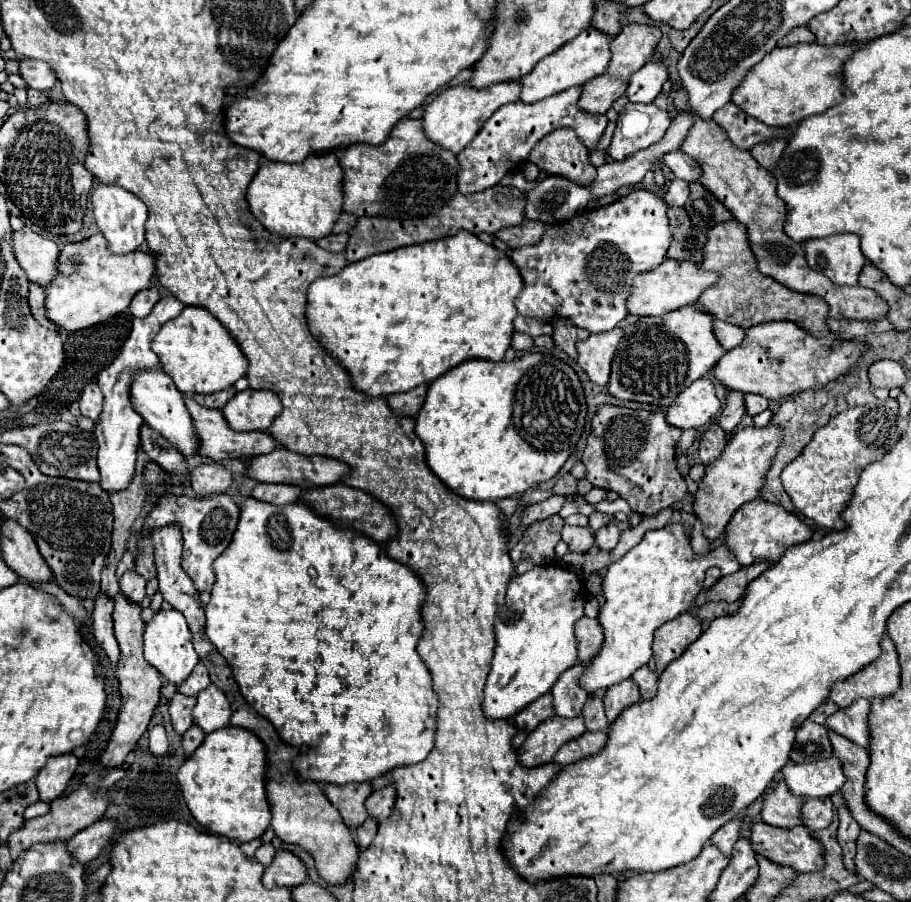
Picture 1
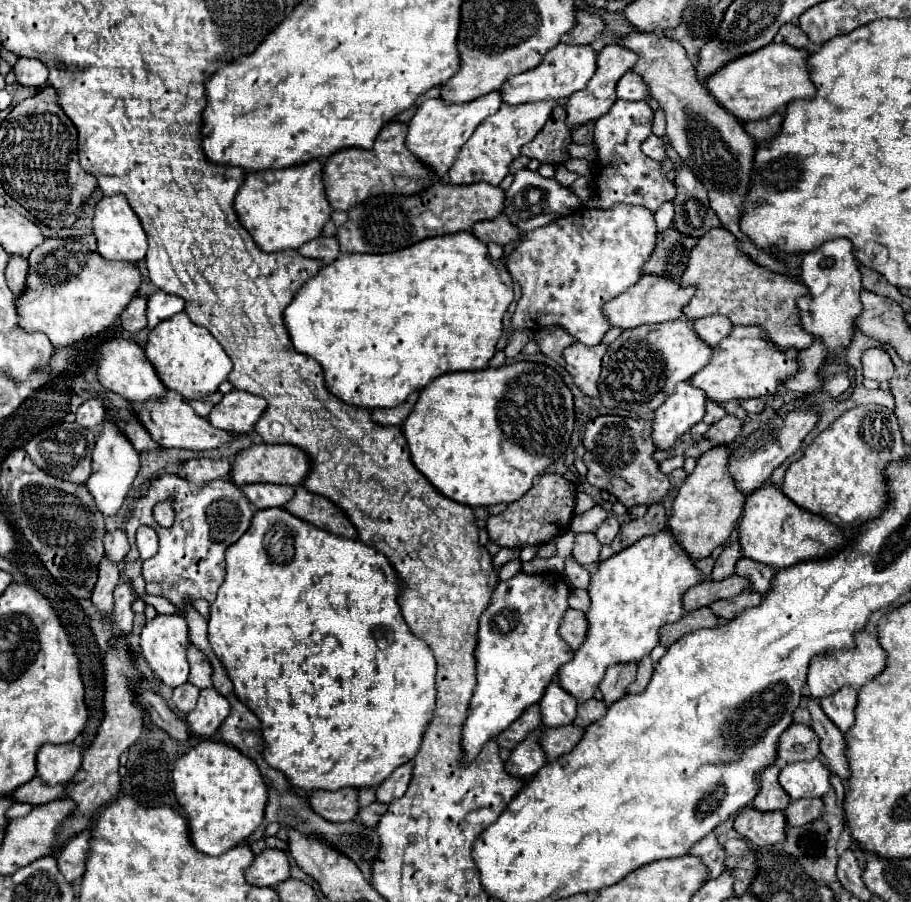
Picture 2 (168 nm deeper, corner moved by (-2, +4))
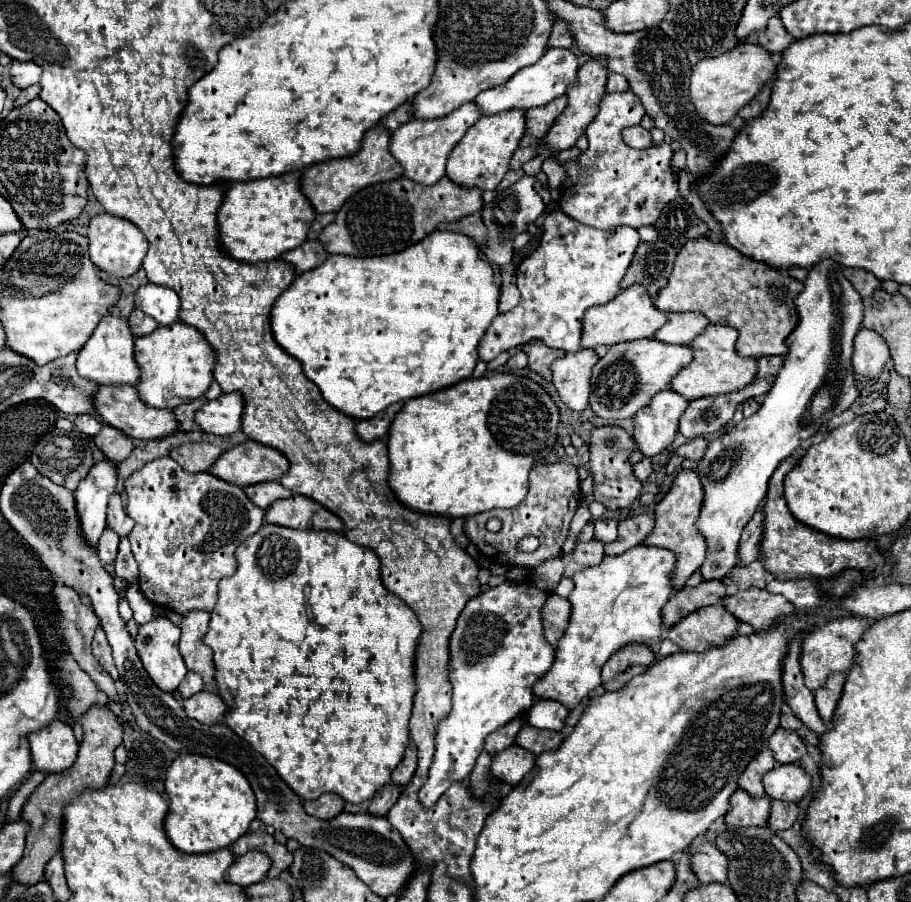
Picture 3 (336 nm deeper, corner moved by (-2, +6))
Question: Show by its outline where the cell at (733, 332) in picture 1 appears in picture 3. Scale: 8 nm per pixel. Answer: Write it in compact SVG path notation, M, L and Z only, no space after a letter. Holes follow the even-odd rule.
M671 312L667 324L661 330L657 330L655 338L669 344L689 344L693 342L693 338L703 334L703 330L709 324L711 322L707 322L707 318L703 318L703 314L699 312L681 312L681 314Z

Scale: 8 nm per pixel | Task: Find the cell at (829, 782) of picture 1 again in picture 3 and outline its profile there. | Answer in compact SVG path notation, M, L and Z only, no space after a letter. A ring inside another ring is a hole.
M783 764L767 772L763 784L769 798L799 802L811 790L811 776L799 764Z

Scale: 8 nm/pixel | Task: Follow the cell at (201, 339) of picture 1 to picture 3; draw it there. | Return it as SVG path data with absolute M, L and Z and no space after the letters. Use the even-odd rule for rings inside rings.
M179 320L169 326L159 326L155 332L135 338L135 360L141 366L139 394L141 400L153 408L175 408L193 398L201 398L213 378L215 350L203 342L203 334L195 332L191 326L183 326Z

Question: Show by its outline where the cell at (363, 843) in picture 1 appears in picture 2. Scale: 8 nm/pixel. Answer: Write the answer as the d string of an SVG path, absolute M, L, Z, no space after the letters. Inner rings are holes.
M375 802L375 804L359 810L359 820L363 820L363 824L367 824L369 828L375 828L385 812L387 812L387 804Z

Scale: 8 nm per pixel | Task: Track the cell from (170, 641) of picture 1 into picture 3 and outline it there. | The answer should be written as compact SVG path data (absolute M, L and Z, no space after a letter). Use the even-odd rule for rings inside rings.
M155 616L151 622L141 624L137 638L135 638L135 648L137 648L137 654L139 654L147 674L165 692L173 692L187 674L183 656L179 654L179 638L181 638L181 630L165 616Z

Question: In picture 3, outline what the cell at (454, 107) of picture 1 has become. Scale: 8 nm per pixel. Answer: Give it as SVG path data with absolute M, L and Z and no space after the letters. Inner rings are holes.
M469 102L467 106L461 106L459 110L447 114L447 118L435 118L435 120L413 118L391 134L391 146L389 146L391 154L401 162L407 178L423 186L431 186L445 176L447 156L451 154L455 144L465 136L465 132L479 120L479 116L481 116L479 106L475 102Z

